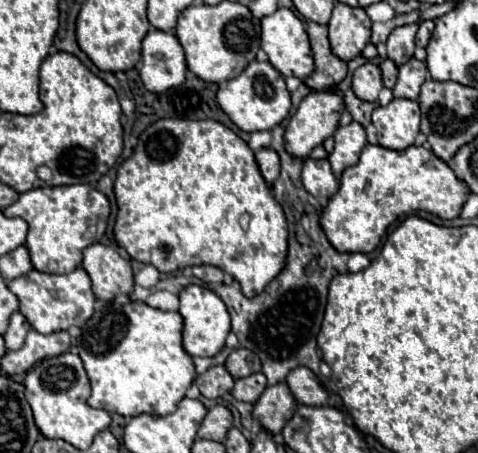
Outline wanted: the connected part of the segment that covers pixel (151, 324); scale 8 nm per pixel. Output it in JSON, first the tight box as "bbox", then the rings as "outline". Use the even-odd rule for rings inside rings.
{"bbox":[77,301,195,417],"outline":[[[129,301],[121,307],[107,305],[105,309],[95,311],[95,315],[83,325],[83,335],[77,345],[79,357],[91,381],[91,397],[87,405],[105,409],[109,413],[119,413],[123,417],[133,417],[141,413],[165,417],[173,413],[195,377],[191,357],[181,347],[181,331],[183,331],[183,319],[179,313],[153,309],[141,301],[135,303]]]}

